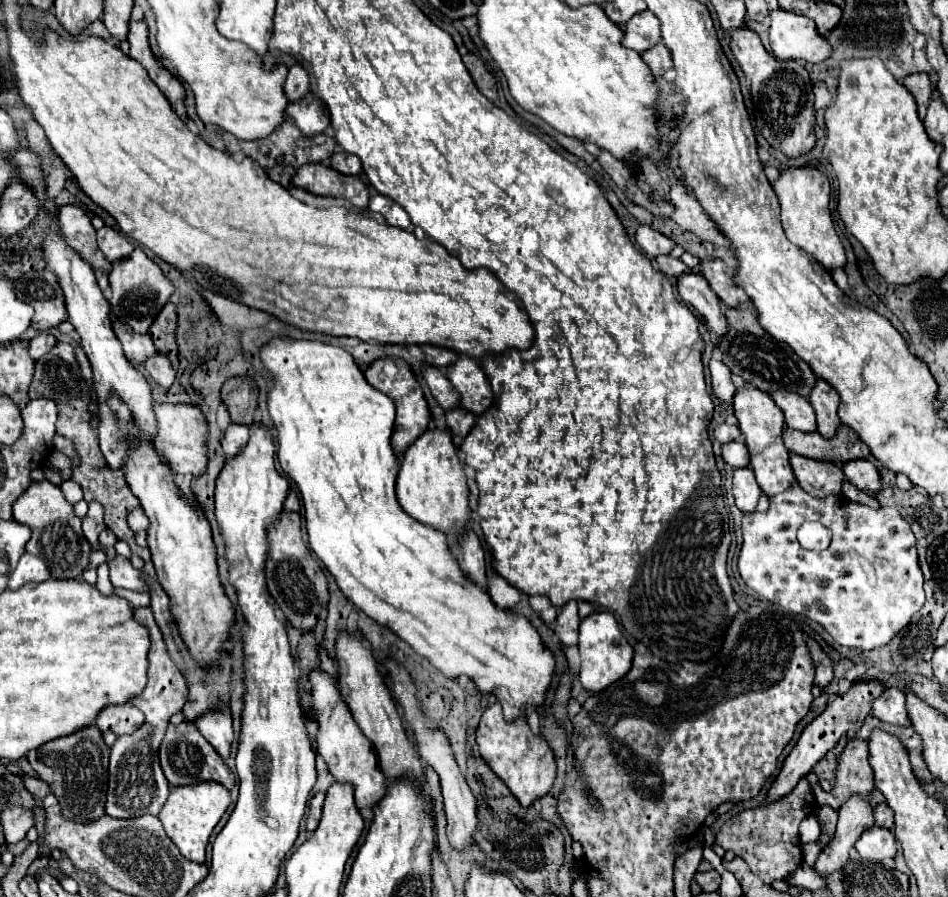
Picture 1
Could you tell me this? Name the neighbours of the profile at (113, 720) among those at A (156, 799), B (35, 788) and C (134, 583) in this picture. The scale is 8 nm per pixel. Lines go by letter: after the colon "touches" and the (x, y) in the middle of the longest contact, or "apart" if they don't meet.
A: touches (140, 725)
B: apart
C: apart

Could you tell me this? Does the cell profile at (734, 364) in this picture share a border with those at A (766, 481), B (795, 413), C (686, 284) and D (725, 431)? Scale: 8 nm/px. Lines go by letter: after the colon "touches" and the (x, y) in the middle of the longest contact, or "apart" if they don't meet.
A: touches (757, 388)
B: touches (790, 391)
C: touches (727, 325)
D: apart

